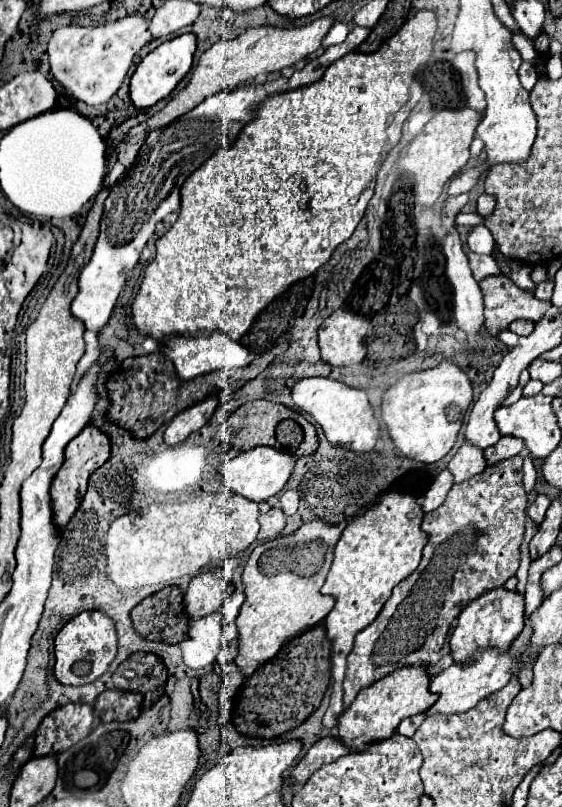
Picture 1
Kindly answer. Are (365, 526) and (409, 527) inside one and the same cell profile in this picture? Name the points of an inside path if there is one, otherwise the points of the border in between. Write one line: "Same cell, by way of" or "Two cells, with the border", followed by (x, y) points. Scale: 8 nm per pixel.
Same cell, by way of (386, 525)

